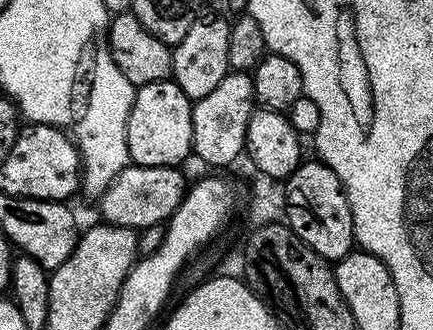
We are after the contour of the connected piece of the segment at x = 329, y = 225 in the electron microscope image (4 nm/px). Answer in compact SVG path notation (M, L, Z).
M320 160L302 161L290 178L284 179L286 190L286 208L283 218L287 225L319 256L328 258L336 264L349 251L354 249L353 217L345 190L341 187L339 176Z

